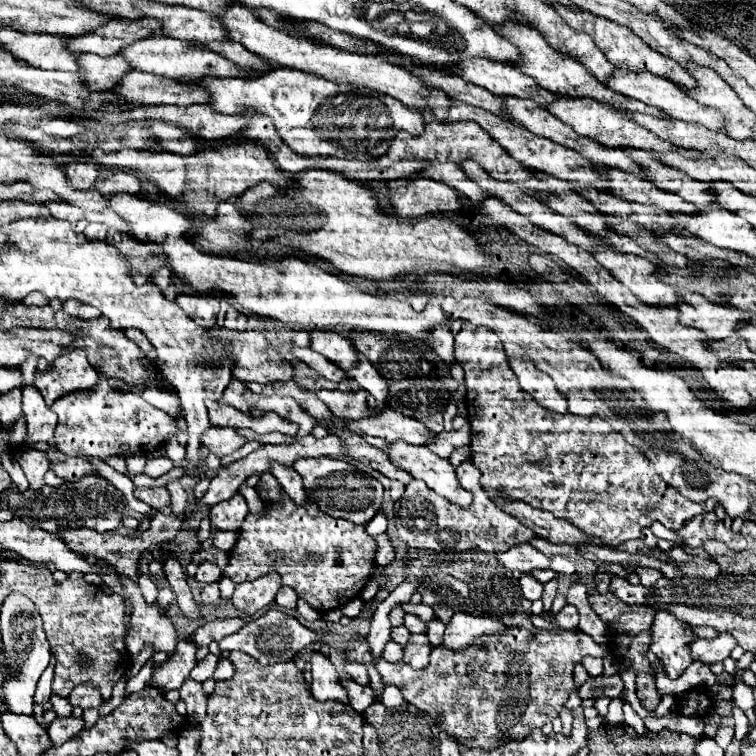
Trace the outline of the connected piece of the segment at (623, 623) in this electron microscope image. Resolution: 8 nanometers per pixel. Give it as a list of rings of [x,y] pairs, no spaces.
[[[597,589],[589,591],[589,603],[593,607],[593,611],[609,625],[615,625],[613,629],[613,639],[611,639],[611,647],[613,647],[613,655],[617,659],[631,659],[633,661],[633,669],[637,673],[637,681],[639,681],[639,691],[637,697],[641,699],[643,707],[653,711],[655,705],[659,703],[661,695],[655,689],[655,679],[651,677],[651,669],[649,669],[649,659],[647,659],[647,651],[649,651],[649,643],[651,643],[651,621],[655,611],[651,607],[643,607],[643,605],[627,605],[621,599],[617,599],[615,595],[607,593],[607,595],[599,595]]]

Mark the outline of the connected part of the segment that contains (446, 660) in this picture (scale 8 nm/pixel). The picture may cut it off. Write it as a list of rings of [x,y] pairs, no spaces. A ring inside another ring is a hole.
[[[509,627],[499,643],[487,643],[475,651],[475,663],[467,663],[467,655],[455,655],[443,647],[434,647],[430,654],[429,666],[415,671],[407,663],[387,663],[379,659],[377,669],[385,685],[397,685],[403,697],[417,709],[437,715],[441,713],[443,729],[459,743],[471,743],[483,749],[497,747],[503,739],[523,739],[533,729],[541,729],[545,723],[553,721],[573,689],[573,665],[583,659],[583,655],[609,655],[607,645],[595,643],[587,633],[573,631],[541,631],[535,633],[523,627]]]

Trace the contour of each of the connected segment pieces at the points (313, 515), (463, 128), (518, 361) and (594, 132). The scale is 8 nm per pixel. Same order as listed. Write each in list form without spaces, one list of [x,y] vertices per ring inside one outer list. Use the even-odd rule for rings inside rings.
[[[285,497],[283,503],[267,505],[261,515],[247,515],[223,575],[233,583],[243,583],[267,571],[277,571],[283,577],[283,585],[293,587],[313,609],[331,611],[361,593],[375,563],[375,549],[375,537],[365,533],[365,525],[335,519],[313,503],[295,505]]]
[[[437,120],[429,121],[421,137],[413,137],[405,131],[399,131],[395,141],[391,143],[389,155],[395,161],[401,159],[415,159],[415,161],[453,161],[461,163],[463,159],[471,159],[482,165],[489,175],[497,180],[521,181],[521,164],[514,160],[503,147],[499,147],[493,138],[473,121],[455,121],[439,123]]]
[[[511,357],[509,365],[519,377],[521,389],[527,391],[541,407],[557,413],[567,413],[567,397],[555,389],[553,379],[547,373],[539,371],[529,359],[521,357]]]
[[[555,95],[553,103],[547,103],[545,109],[549,113],[553,113],[557,119],[561,119],[563,123],[571,125],[579,135],[589,137],[593,141],[599,141],[607,147],[639,147],[639,149],[671,149],[671,143],[657,139],[655,135],[651,135],[651,131],[631,123],[631,119],[627,119],[627,115],[615,111],[611,105],[603,105],[597,103],[595,99],[583,99],[583,97],[569,97],[569,95]]]

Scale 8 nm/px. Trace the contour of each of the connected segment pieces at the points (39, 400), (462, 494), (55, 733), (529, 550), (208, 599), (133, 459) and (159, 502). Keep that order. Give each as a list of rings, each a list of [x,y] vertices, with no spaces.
[[[23,387],[23,413],[27,421],[27,433],[33,443],[51,441],[57,419],[55,413],[45,405],[41,393],[35,387]]]
[[[395,441],[387,455],[397,467],[409,471],[415,479],[425,481],[435,493],[449,499],[451,503],[463,509],[473,503],[473,493],[459,485],[449,459],[437,457],[423,445],[419,447],[405,441]]]
[[[67,717],[67,719],[57,719],[49,725],[47,729],[47,735],[51,739],[53,745],[59,745],[59,743],[65,743],[67,739],[79,735],[79,731],[83,729],[83,719],[73,719],[73,717]]]
[[[529,543],[515,545],[503,553],[495,553],[495,559],[509,571],[521,571],[521,573],[531,573],[533,569],[547,569],[551,563],[551,557],[545,557]]]
[[[211,583],[211,585],[205,585],[203,591],[201,591],[201,599],[203,603],[207,605],[217,605],[217,583]]]
[[[145,455],[126,457],[125,460],[127,468],[129,469],[129,472],[132,476],[142,473],[146,463]]]
[[[135,487],[135,497],[145,501],[147,505],[151,505],[153,509],[163,509],[167,505],[171,505],[171,495],[167,491],[167,487]]]

